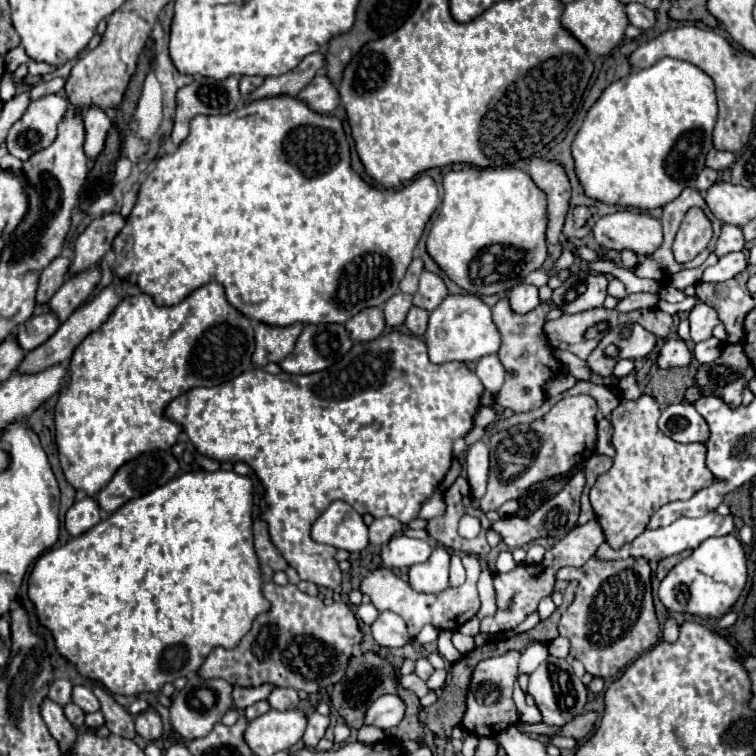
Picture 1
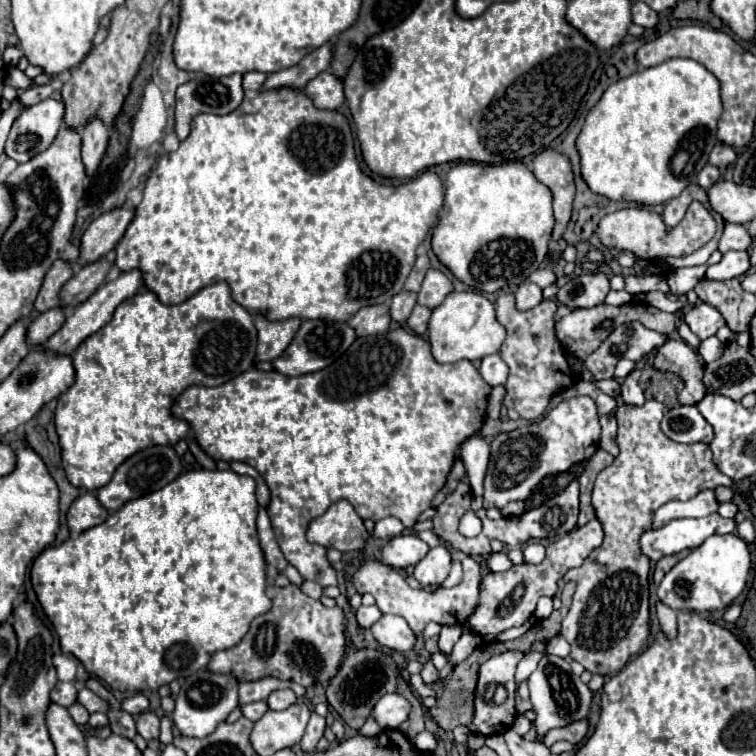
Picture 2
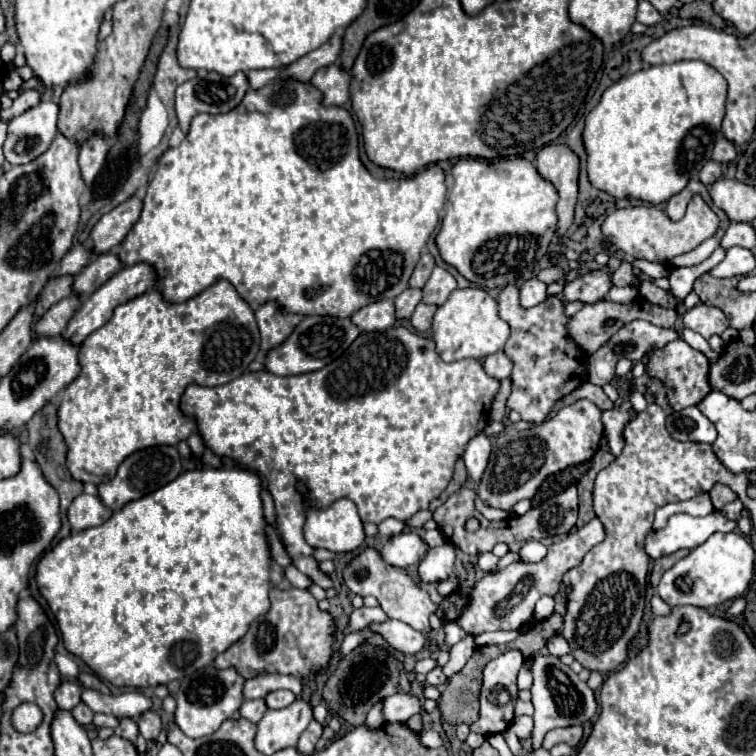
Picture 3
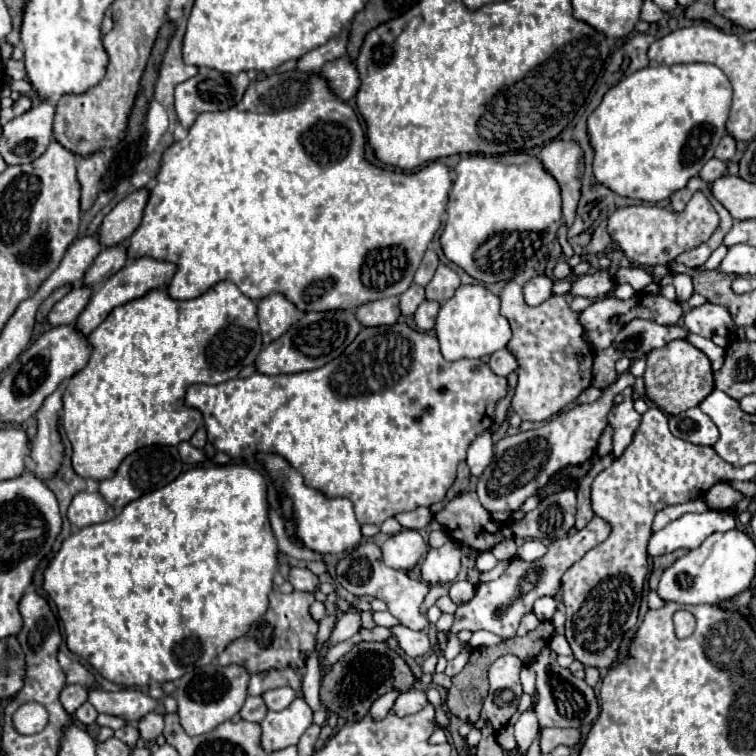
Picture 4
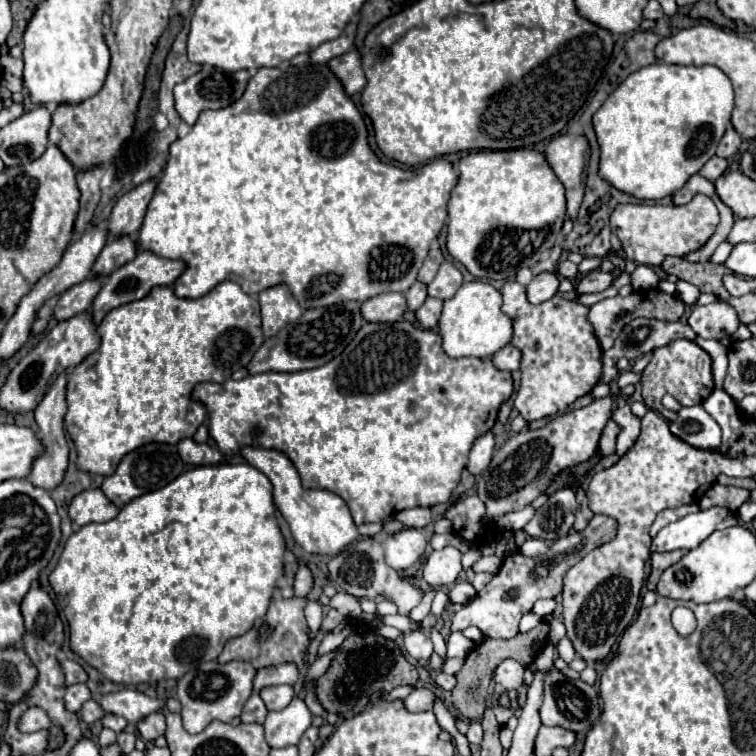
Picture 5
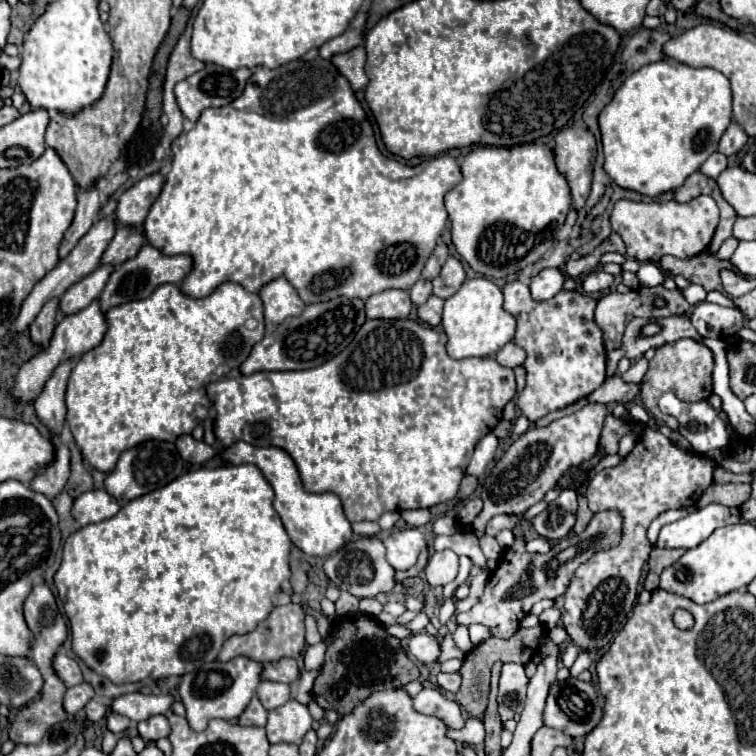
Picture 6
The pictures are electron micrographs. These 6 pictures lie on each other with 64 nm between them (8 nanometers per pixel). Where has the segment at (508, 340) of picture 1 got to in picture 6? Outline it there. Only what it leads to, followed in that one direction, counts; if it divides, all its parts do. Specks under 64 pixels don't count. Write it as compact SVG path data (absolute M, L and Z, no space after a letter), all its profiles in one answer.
M516 280L508 282L502 292L504 310L518 322L514 344L526 352L526 360L522 364L526 368L526 386L520 392L516 406L530 422L586 398L604 382L606 350L602 344L602 332L594 322L594 296L576 290L560 290L546 302L534 302L528 286Z

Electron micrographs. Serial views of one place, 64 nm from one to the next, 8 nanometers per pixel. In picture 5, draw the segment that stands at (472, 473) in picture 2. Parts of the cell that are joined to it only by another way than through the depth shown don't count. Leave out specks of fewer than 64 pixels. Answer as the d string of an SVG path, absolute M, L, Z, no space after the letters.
M486 432L482 434L474 444L472 444L472 450L470 450L470 460L468 460L468 470L478 476L482 474L490 460L492 460L492 454L494 454L494 434L492 432Z

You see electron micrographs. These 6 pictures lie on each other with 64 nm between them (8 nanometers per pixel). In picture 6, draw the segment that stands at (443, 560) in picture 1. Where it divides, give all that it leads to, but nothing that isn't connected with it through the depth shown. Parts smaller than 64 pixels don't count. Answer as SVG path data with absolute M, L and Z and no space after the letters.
M452 550L434 552L424 568L424 576L430 586L446 586L458 574L458 554Z

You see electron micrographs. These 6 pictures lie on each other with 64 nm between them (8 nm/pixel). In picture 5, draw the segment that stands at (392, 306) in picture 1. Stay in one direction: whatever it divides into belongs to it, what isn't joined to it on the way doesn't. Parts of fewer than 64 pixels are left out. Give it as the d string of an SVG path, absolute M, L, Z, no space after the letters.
M416 282L416 284L412 284L410 286L410 290L404 294L404 298L406 298L406 302L408 302L408 310L416 310L416 308L420 308L422 304L424 304L424 300L426 300L426 286L424 284L420 284L420 282Z

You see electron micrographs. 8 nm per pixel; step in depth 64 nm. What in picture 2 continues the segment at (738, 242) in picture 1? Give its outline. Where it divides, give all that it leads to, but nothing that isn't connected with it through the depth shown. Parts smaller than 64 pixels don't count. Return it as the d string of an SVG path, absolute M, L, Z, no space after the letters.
M726 224L724 232L722 232L722 238L720 238L720 244L718 244L718 250L722 254L726 254L728 250L746 250L750 246L750 242L752 242L752 238L748 236L744 226Z

